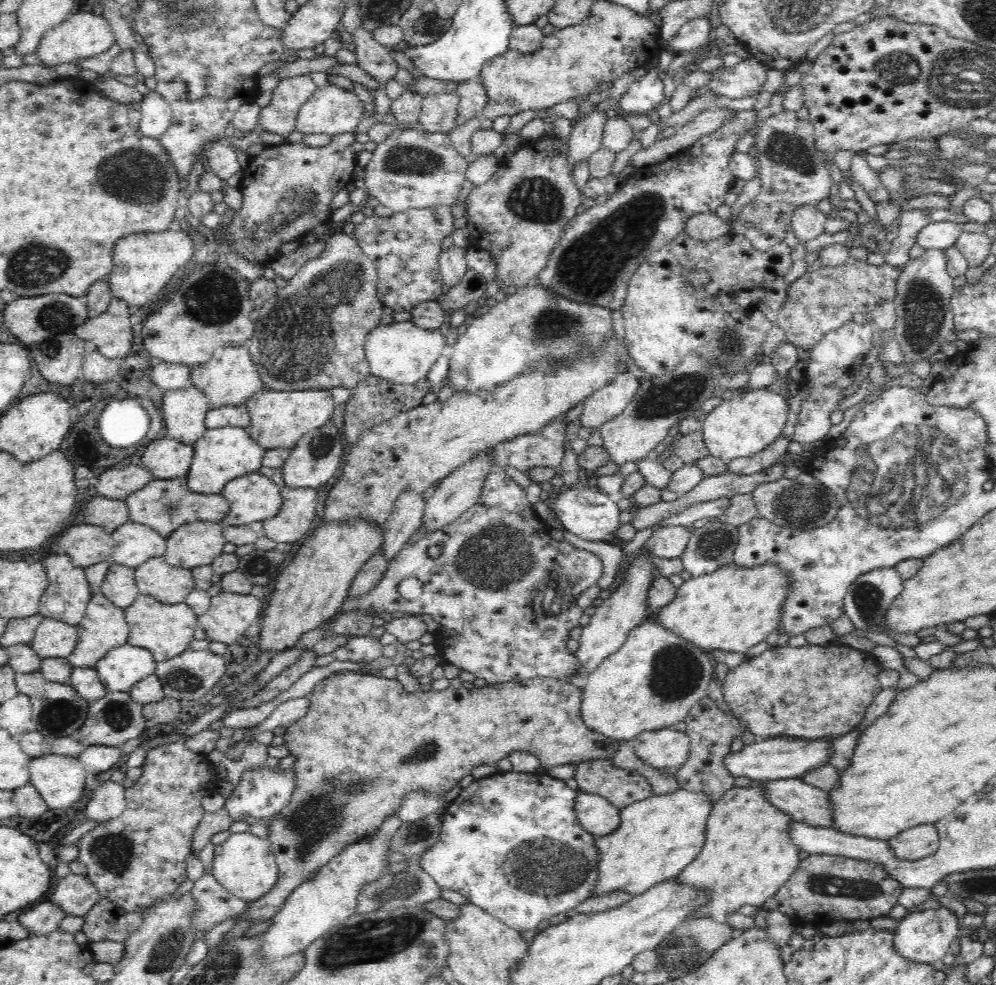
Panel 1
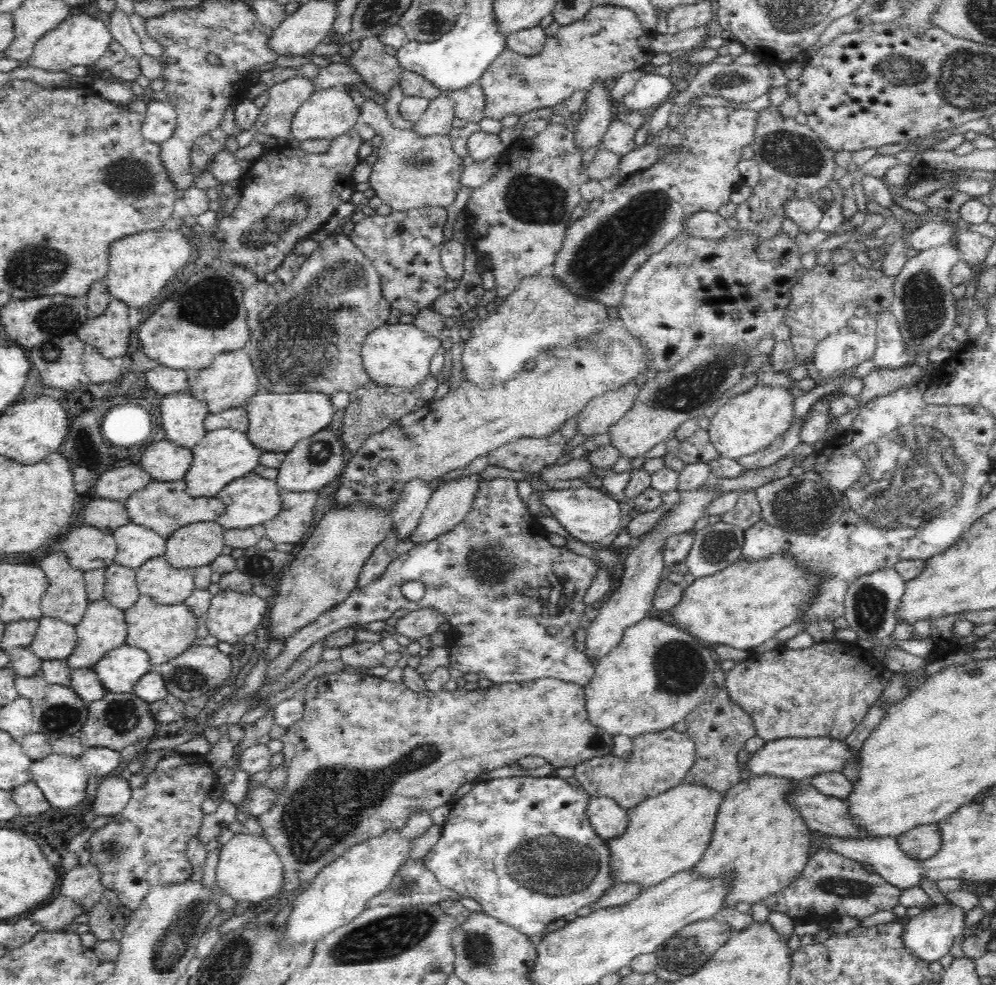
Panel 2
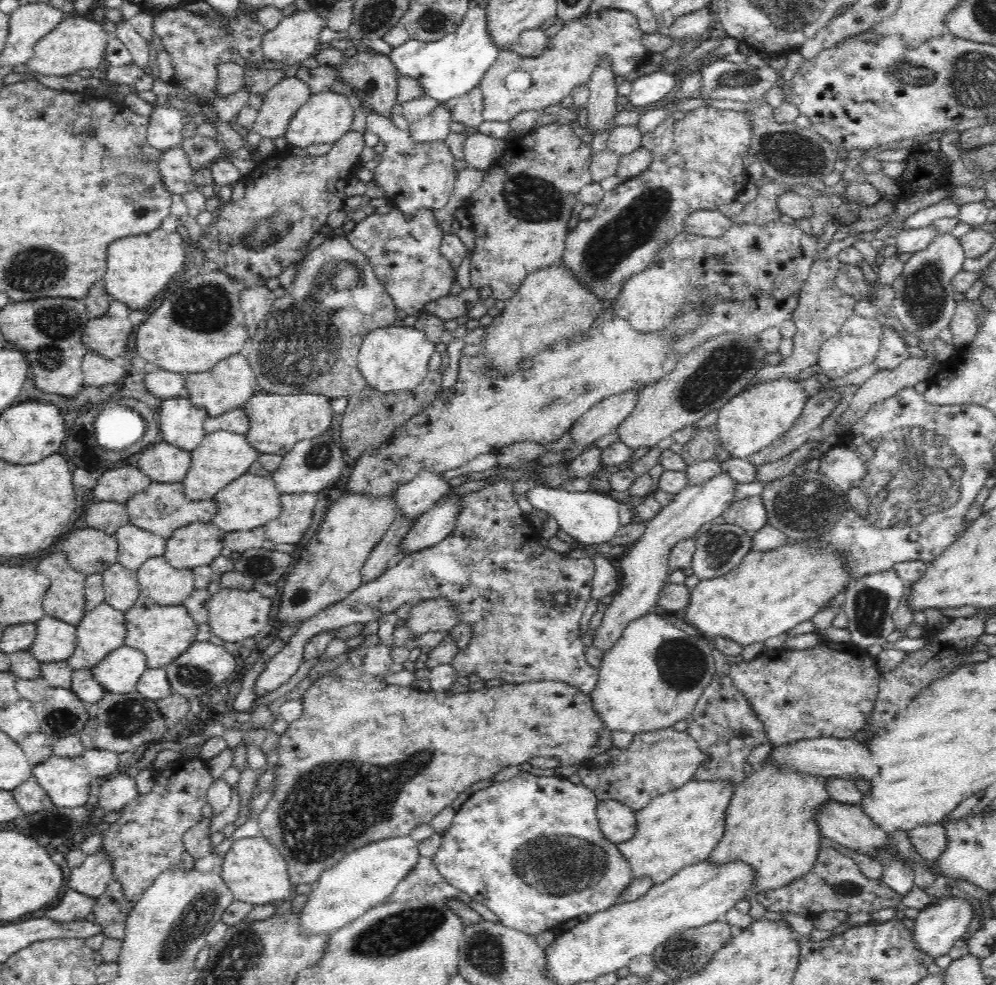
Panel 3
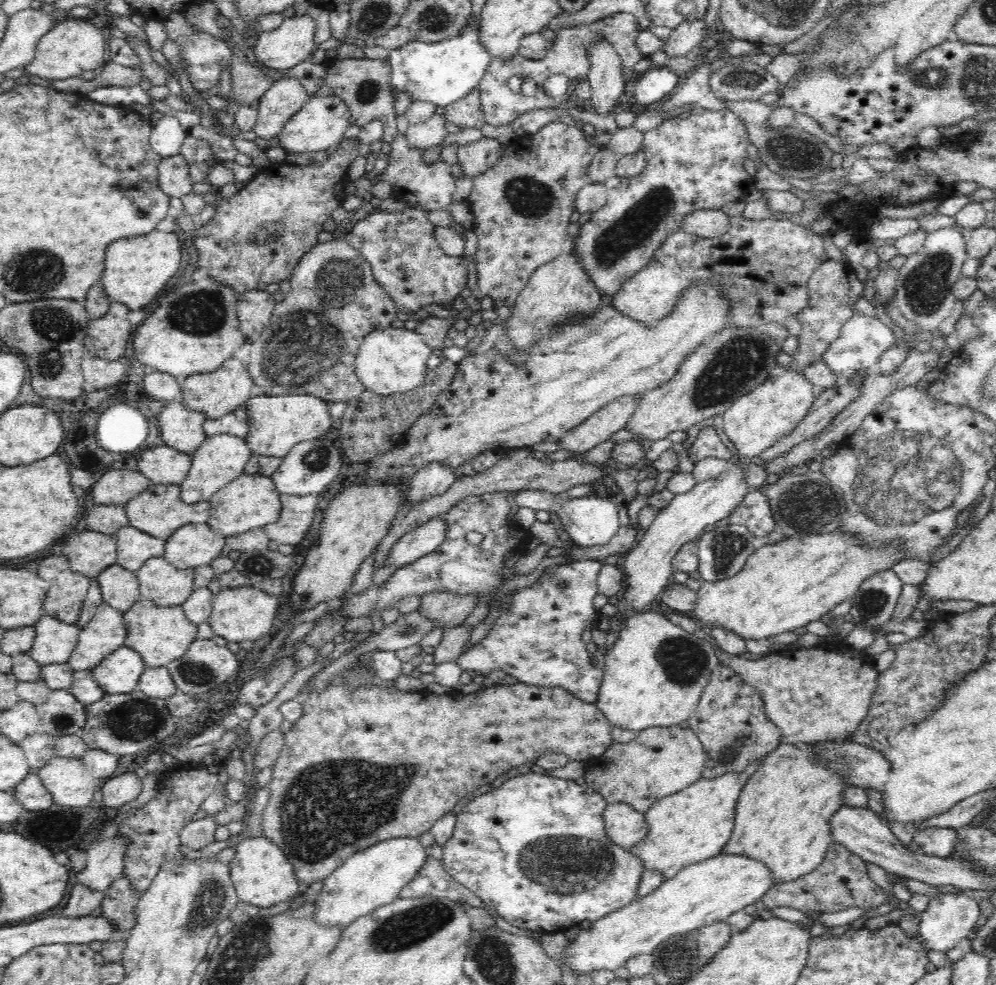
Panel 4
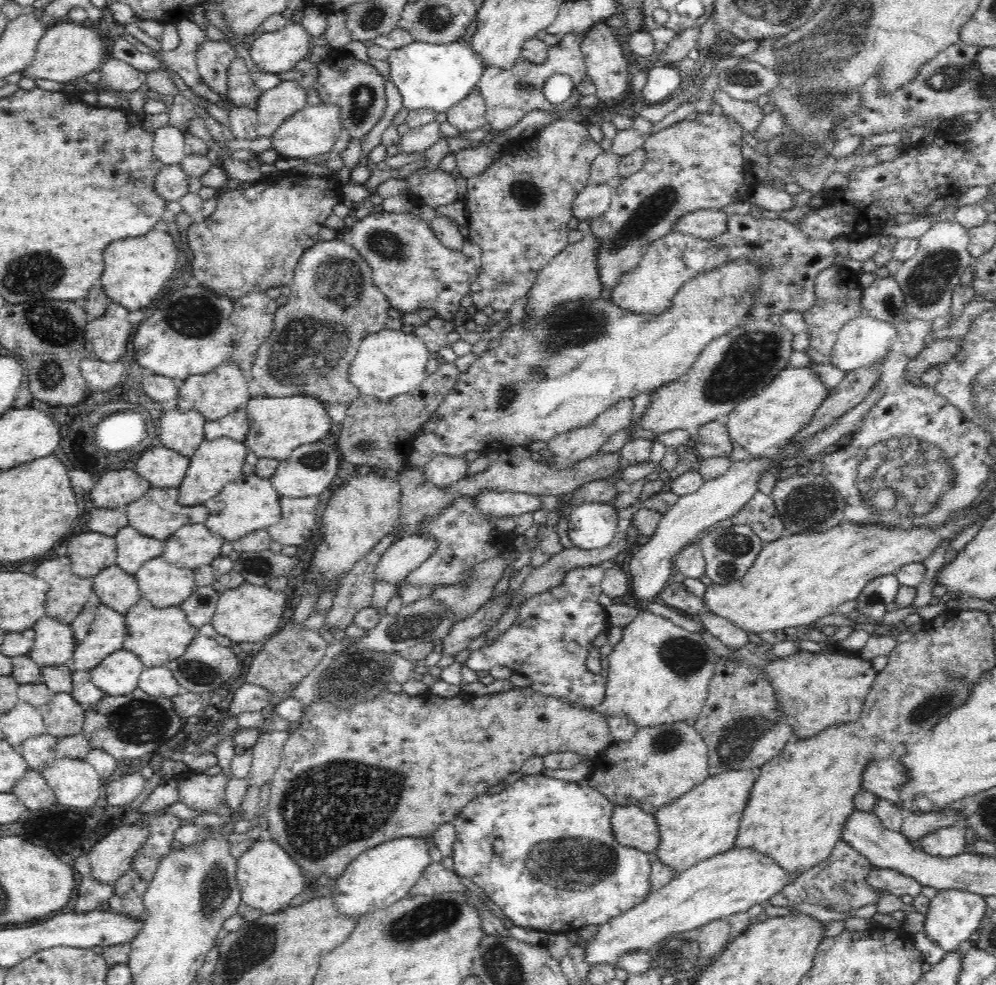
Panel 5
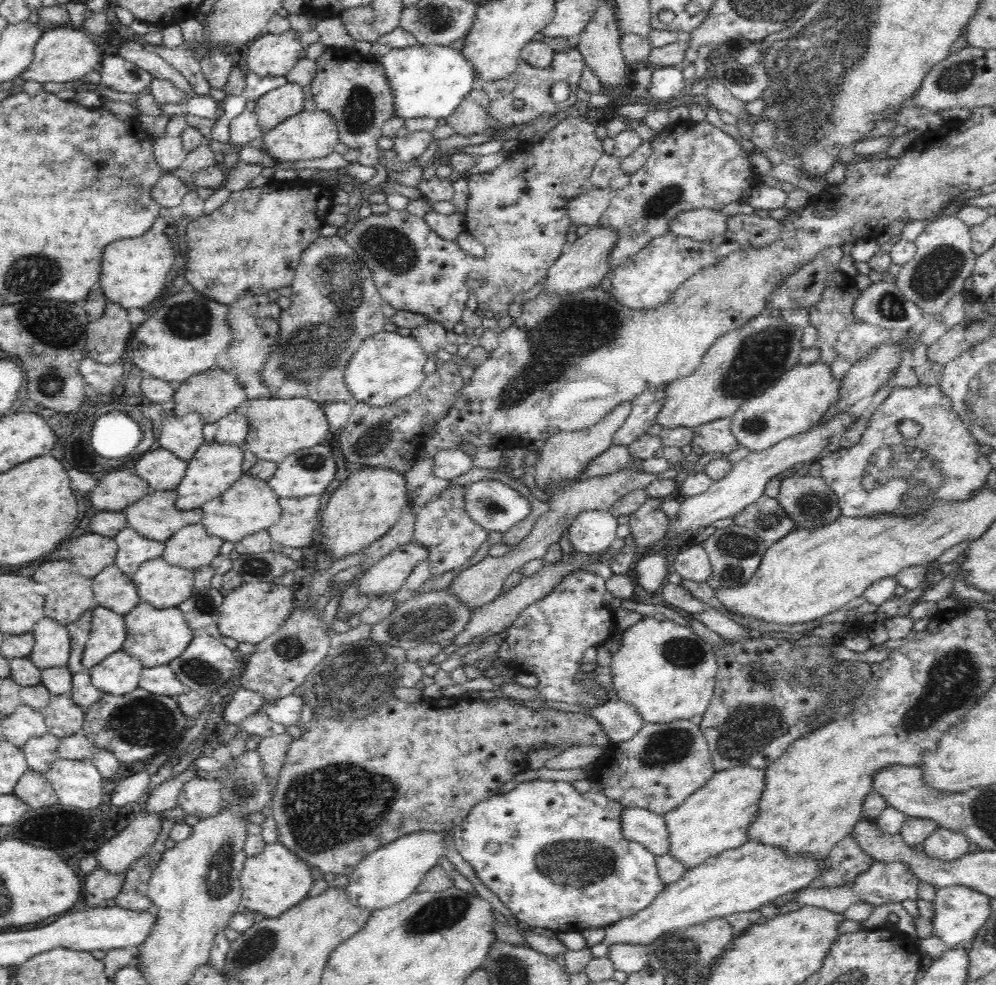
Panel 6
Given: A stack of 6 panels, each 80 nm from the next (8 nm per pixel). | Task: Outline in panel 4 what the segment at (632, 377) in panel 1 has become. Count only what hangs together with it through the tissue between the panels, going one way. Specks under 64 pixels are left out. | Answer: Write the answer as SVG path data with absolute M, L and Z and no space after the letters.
M624 395L610 401L599 411L593 412L583 423L566 432L560 440L561 448L575 453L575 458L580 458L582 453L625 428L637 405L635 395Z

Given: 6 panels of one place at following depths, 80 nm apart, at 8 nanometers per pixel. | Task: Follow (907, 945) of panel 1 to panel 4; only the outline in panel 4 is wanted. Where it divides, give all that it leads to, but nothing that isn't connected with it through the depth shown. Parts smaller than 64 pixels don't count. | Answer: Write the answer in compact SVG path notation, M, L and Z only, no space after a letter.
M968 892L940 893L936 897L931 897L928 908L918 914L920 917L919 935L925 942L925 949L947 953L962 938L970 938L974 933L974 924L978 922L978 916L980 916L979 903L969 896Z

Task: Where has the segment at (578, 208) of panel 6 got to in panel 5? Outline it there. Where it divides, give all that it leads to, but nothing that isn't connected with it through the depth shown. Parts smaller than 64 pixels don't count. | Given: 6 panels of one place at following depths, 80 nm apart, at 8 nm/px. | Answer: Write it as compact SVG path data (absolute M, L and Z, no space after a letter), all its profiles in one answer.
M588 184L576 195L573 203L573 216L582 220L590 220L604 215L611 204L612 187L608 184Z

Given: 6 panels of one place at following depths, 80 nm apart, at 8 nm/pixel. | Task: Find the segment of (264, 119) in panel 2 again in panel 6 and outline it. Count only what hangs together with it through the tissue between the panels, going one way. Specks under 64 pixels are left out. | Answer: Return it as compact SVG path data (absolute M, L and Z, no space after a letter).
M288 81L266 92L255 101L254 111L263 134L282 124L289 116L304 110L304 90L299 84Z

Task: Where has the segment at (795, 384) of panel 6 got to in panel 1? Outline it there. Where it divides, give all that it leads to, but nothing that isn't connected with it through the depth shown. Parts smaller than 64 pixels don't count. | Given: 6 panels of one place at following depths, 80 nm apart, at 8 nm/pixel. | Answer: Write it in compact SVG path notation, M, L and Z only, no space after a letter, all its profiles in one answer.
M766 388L747 390L745 393L730 400L724 400L722 404L716 406L713 411L705 415L702 426L702 436L709 454L724 461L731 461L742 456L752 456L757 452L762 452L764 448L770 446L776 439L780 438L780 433L786 424L789 406L786 396L779 394L779 390L770 391Z

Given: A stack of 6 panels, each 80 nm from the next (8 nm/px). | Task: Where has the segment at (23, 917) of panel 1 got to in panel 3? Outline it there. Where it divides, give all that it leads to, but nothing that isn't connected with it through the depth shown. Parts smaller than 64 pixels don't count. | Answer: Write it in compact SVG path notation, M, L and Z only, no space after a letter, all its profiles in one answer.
M68 889L57 906L46 910L44 917L60 924L81 920L94 908L97 899Z

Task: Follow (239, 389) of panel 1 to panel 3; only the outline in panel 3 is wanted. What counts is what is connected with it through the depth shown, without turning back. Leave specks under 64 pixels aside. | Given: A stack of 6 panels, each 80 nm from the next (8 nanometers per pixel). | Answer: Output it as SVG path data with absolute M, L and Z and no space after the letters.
M240 352L219 360L215 367L206 372L185 374L185 385L188 389L188 399L194 407L204 407L208 416L215 417L243 407L255 395L254 390L258 383L256 374L246 358L246 352Z

